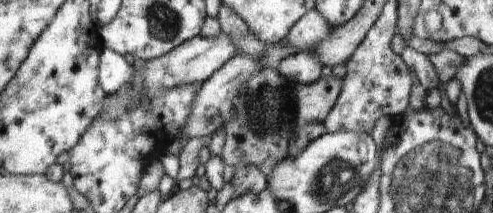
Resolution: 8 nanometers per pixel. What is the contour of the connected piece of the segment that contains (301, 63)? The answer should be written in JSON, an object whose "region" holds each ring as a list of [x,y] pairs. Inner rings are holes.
{"region":[[[311,50],[284,55],[277,69],[284,77],[290,78],[293,84],[312,84],[322,76],[322,63],[318,62],[317,54]]]}

